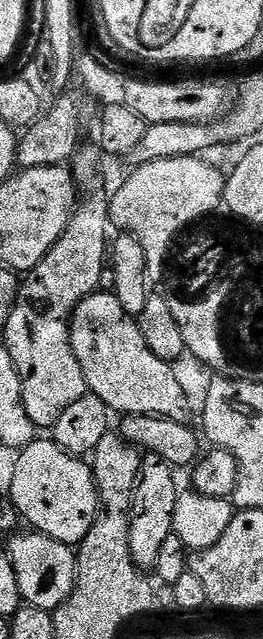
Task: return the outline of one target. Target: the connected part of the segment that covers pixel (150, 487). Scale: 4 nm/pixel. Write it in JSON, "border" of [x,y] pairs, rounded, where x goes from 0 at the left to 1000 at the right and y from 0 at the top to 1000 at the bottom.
{"border":[[[544,712],[544,732],[529,737],[490,815],[490,865],[506,865],[506,878],[532,890],[582,890],[597,884],[624,848],[658,834],[658,797],[673,797],[673,778],[688,772],[662,742],[650,726],[605,712]]]}

